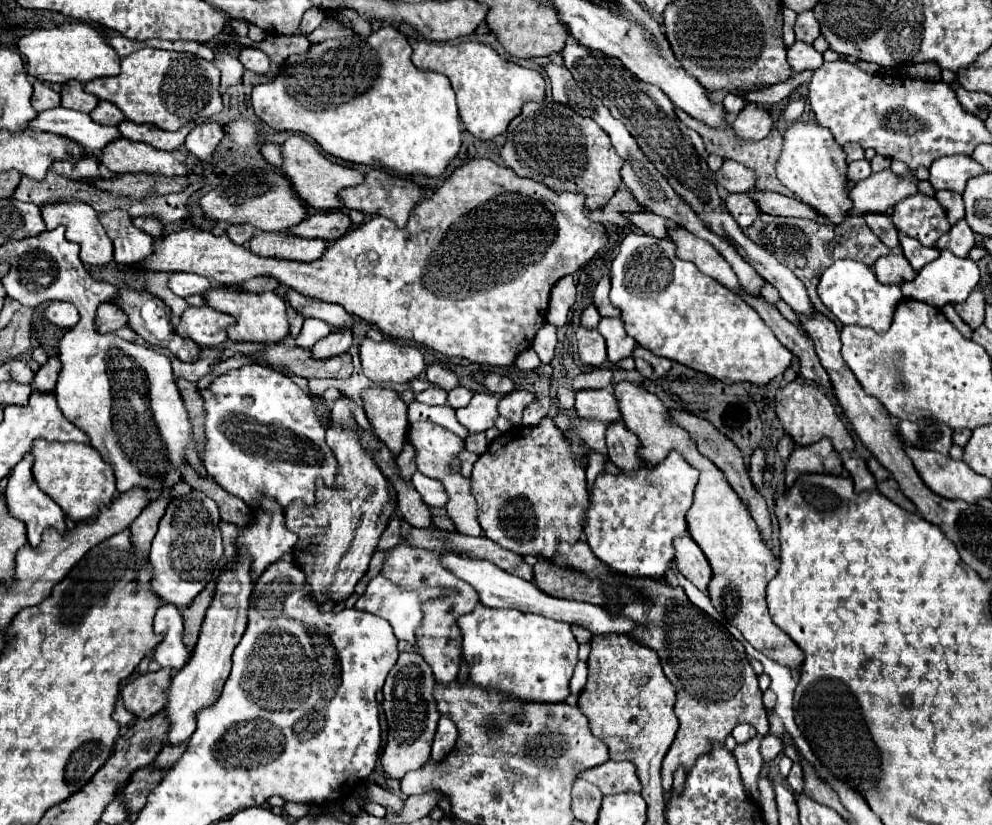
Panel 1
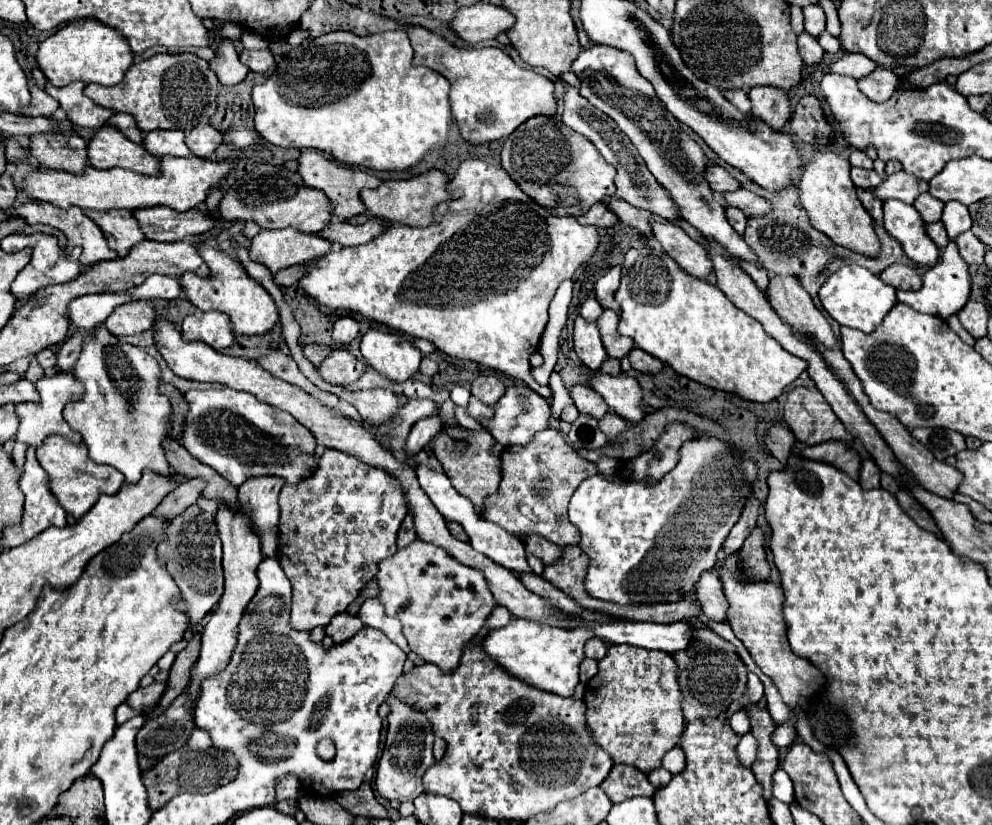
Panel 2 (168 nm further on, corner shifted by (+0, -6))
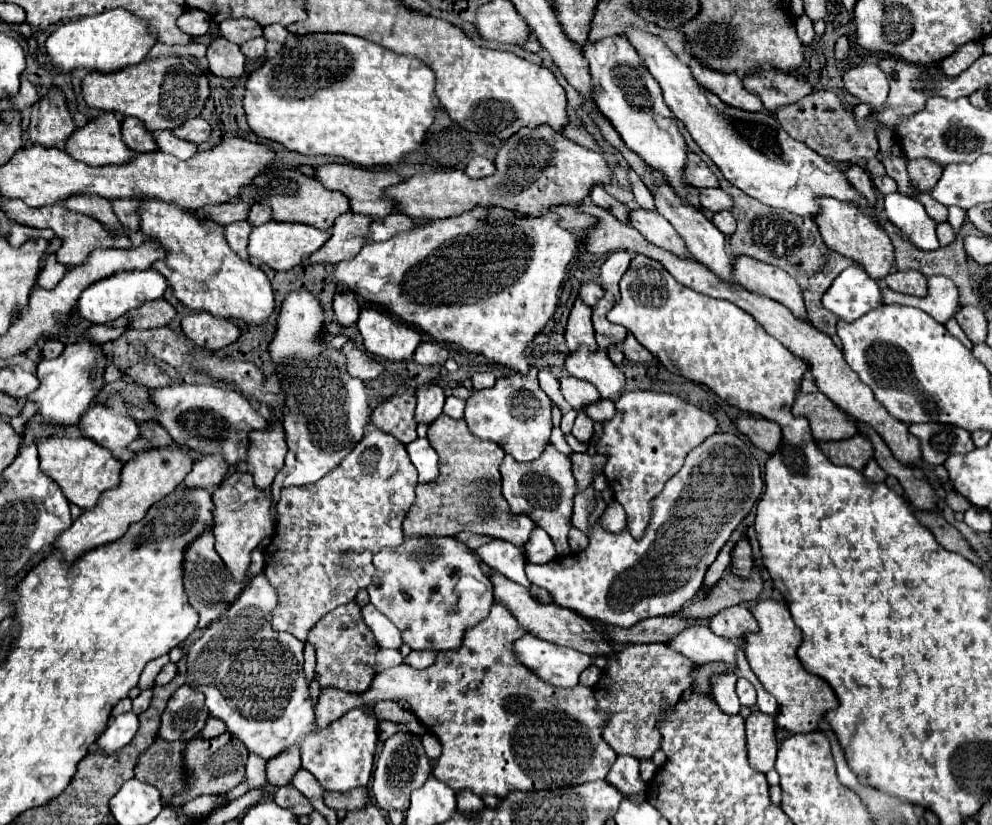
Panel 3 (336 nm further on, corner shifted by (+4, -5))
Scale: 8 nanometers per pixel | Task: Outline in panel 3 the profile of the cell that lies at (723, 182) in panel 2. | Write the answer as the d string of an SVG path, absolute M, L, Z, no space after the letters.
M689 154L687 166L685 166L685 182L695 188L717 188L719 180L717 176L705 166L705 162L697 154Z

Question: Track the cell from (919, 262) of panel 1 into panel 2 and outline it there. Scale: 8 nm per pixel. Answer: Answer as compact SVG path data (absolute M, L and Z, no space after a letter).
M897 199L883 203L885 229L903 245L907 257L919 265L935 265L939 249L925 231L925 221L913 205Z

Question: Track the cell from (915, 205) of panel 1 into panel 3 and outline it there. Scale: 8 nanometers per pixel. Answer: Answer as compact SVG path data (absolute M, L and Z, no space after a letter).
M947 222L937 224L937 238L939 238L941 246L947 246L947 244L951 244L955 240L955 234L953 234L953 230L951 230L951 226Z

